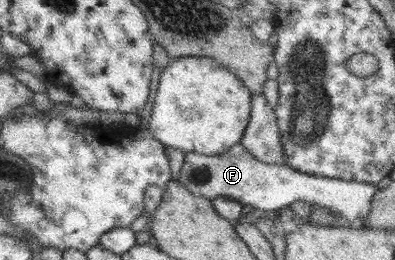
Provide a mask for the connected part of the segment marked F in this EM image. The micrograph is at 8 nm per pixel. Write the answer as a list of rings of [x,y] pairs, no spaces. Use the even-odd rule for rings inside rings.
[[[240,143],[222,155],[186,153],[177,180],[194,196],[210,200],[217,196],[225,196],[258,210],[278,212],[280,208],[289,207],[296,200],[311,202],[322,208],[329,208],[334,217],[341,216],[346,220],[345,225],[361,228],[370,212],[373,196],[378,192],[376,184],[312,176],[297,172],[288,165],[266,164],[251,156]]]

